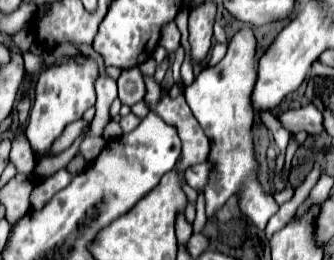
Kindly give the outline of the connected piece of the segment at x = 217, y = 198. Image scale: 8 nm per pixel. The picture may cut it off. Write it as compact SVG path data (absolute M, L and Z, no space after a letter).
M244 26L230 38L224 60L220 60L214 68L210 66L202 70L196 76L196 80L186 88L184 96L192 114L196 116L196 120L200 122L204 134L210 138L212 144L208 160L214 162L214 172L204 192L206 214L214 214L216 210L220 210L220 206L224 206L224 202L234 192L240 190L240 208L244 216L260 230L264 230L270 216L276 214L278 204L274 202L274 198L262 192L254 176L256 170L256 158L252 146L254 114L250 108L250 94L256 82L256 64L258 64L258 42L254 30L250 26Z

